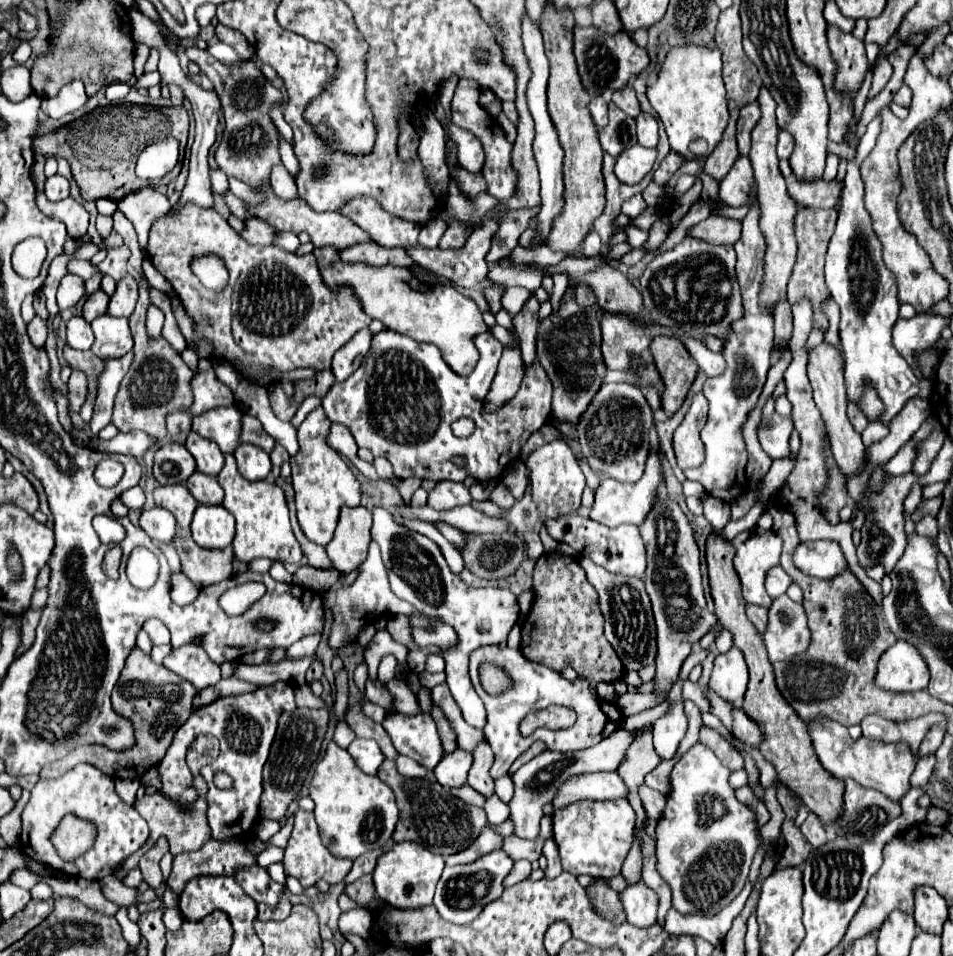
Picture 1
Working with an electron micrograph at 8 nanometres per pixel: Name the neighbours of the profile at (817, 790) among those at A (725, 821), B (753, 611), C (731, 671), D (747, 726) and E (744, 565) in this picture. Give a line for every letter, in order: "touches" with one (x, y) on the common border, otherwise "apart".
A: apart
B: touches (751, 620)
C: touches (748, 672)
D: touches (756, 722)
E: touches (736, 572)

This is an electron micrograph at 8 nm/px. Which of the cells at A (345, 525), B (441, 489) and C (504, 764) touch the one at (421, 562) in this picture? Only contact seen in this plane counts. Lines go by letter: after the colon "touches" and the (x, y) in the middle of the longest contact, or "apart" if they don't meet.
A: touches (372, 525)
B: apart
C: touches (473, 684)

